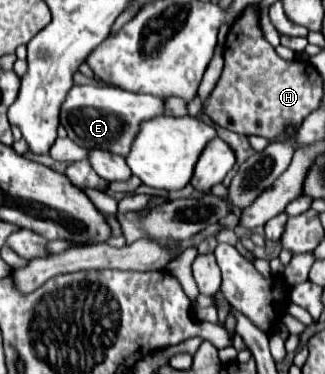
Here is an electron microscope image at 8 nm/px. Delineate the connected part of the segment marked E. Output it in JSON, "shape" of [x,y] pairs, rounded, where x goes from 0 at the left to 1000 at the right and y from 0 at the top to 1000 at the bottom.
{"shape":[[[222,230],[203,273],[191,278],[185,332],[203,342],[209,369],[228,374],[240,390],[258,390],[271,401],[332,401],[388,422],[406,390],[406,369],[418,369],[431,348],[431,326],[498,310],[505,273],[511,267],[455,251],[418,251],[338,230]]]}

